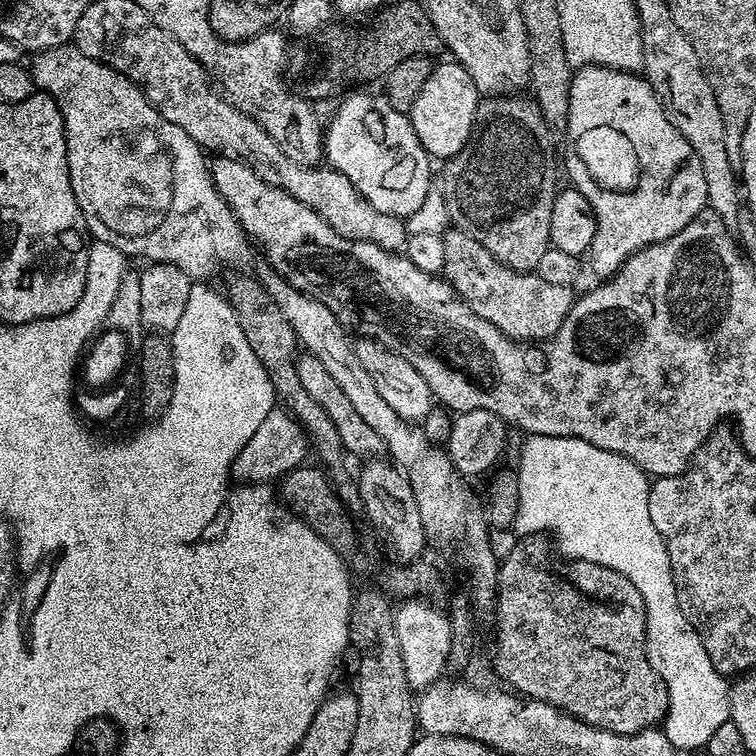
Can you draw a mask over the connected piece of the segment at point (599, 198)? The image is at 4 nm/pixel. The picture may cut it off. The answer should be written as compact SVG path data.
M596 64L575 69L562 143L562 164L568 167L571 187L578 189L590 202L596 215L594 242L590 242L586 253L586 264L588 260L593 274L600 276L596 278L611 278L630 257L638 254L638 250L674 238L678 230L690 226L690 222L709 207L710 194L706 190L702 162L698 162L694 146L690 146L674 122L670 122L656 91L643 75Z

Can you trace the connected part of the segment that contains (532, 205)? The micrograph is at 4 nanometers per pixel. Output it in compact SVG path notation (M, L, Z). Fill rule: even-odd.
M505 94L481 99L479 106L476 108L476 121L466 146L462 146L462 150L458 150L458 154L454 154L449 160L443 161L444 177L442 177L442 183L446 194L448 219L452 228L470 234L470 238L474 238L482 246L486 246L486 250L490 250L490 254L494 254L494 258L498 258L498 262L502 262L506 267L513 268L516 272L535 272L538 262L542 262L542 254L546 254L546 250L552 243L550 238L550 210L554 210L554 198L558 191L558 183L556 184L558 152L557 149L556 152L552 149L553 134L548 129L548 124L542 116L542 110L536 105L535 99L527 98L528 100L523 100L522 97L523 95L520 94Z

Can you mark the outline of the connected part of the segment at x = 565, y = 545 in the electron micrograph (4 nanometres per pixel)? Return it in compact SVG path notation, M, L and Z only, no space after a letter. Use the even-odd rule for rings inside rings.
M528 436L520 448L520 464L516 468L518 478L518 514L514 525L517 537L547 534L554 538L561 557L569 560L585 560L610 570L618 570L642 594L646 606L646 634L644 649L650 666L662 678L668 695L668 713L664 715L662 730L666 738L681 753L703 749L722 722L729 720L730 684L724 675L710 662L710 654L702 646L694 626L686 622L686 614L678 606L678 594L674 590L674 574L670 570L670 554L666 554L666 542L658 534L650 518L648 486L650 477L630 458L590 446L582 438L569 436Z

